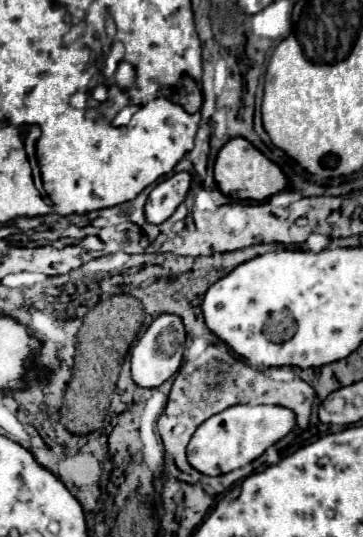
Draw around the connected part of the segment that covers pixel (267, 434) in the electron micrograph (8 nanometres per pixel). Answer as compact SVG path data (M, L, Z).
M233 405L199 425L187 447L189 463L203 475L223 475L249 465L295 427L295 413L281 405Z

